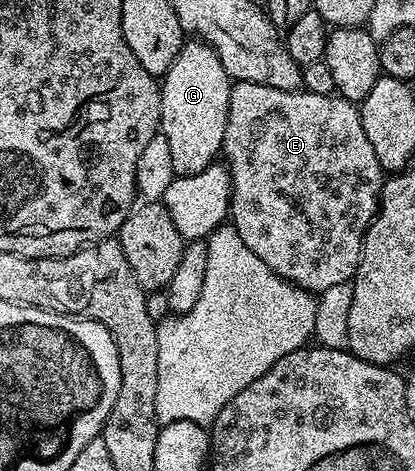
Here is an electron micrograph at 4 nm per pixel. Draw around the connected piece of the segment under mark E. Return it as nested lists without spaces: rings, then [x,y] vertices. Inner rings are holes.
[[[251,81],[234,82],[229,88],[229,120],[225,130],[223,159],[229,168],[229,180],[233,186],[233,198],[229,200],[231,226],[243,237],[243,245],[267,265],[280,279],[301,287],[304,291],[320,293],[329,291],[331,285],[343,285],[350,282],[357,273],[361,260],[361,250],[365,240],[365,230],[370,221],[377,215],[377,201],[381,197],[383,172],[379,165],[379,157],[375,157],[375,149],[371,149],[371,141],[367,141],[367,133],[363,133],[363,121],[358,104],[348,99],[332,95],[310,95],[308,91],[284,91],[271,85],[255,85]]]

